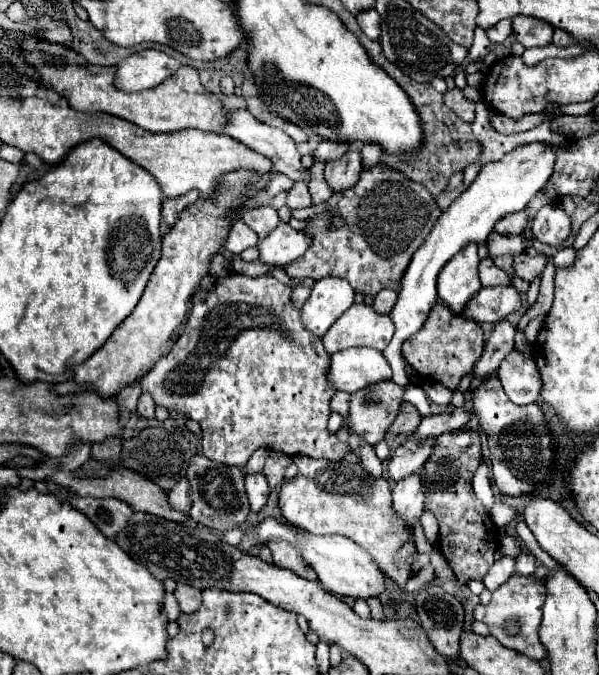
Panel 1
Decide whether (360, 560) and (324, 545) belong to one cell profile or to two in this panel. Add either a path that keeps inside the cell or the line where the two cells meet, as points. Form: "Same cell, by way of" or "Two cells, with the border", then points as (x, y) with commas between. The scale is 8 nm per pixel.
Same cell, by way of (360, 559)

